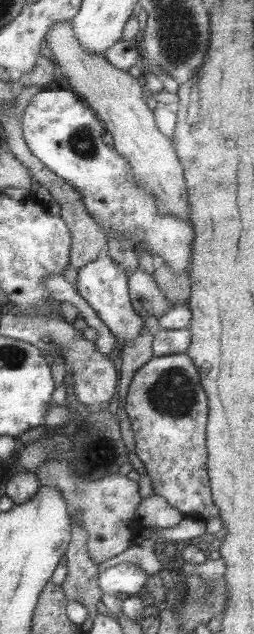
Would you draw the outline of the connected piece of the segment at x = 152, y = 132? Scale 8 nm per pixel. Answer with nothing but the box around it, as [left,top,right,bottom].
[45,22,192,223]

